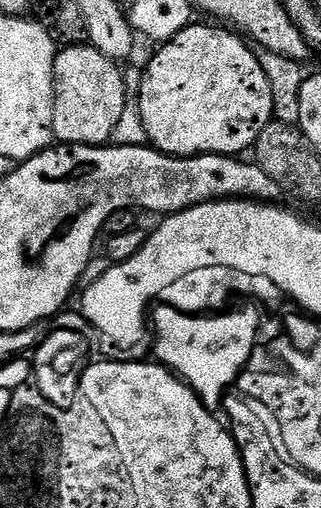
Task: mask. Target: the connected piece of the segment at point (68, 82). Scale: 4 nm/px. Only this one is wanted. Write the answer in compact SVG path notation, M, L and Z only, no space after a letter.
M89 44L63 47L55 60L55 106L53 137L63 144L91 144L102 146L112 139L114 127L125 110L125 82L121 67L106 58L101 51Z

